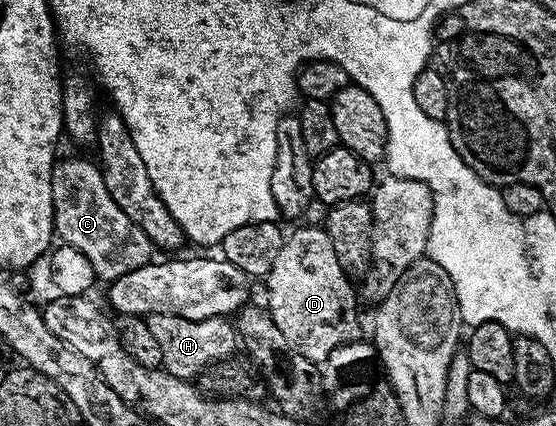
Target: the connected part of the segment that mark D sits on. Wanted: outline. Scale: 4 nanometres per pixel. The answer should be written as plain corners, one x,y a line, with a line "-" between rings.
316,225
287,234
282,252
267,275
267,313
278,325
278,330
286,335
291,347
308,360
327,362
328,356
339,345
361,336
356,309
352,306
352,285
347,275
327,228
320,226
319,229

